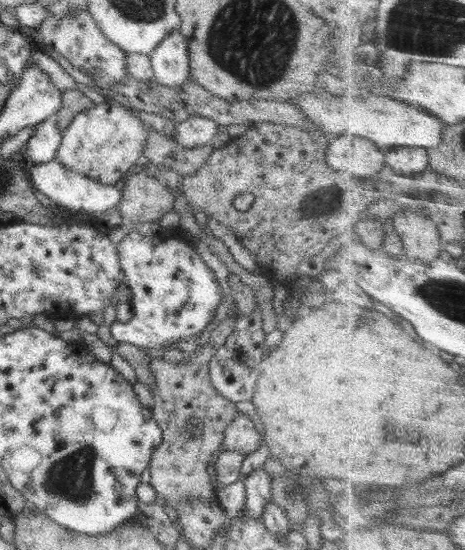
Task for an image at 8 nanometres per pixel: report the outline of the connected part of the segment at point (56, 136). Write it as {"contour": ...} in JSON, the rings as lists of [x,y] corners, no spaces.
{"contour":[[[44,120],[36,125],[23,148],[24,158],[32,161],[29,164],[41,164],[56,158],[61,145],[61,130],[54,122]]]}

